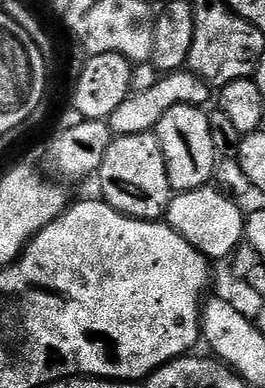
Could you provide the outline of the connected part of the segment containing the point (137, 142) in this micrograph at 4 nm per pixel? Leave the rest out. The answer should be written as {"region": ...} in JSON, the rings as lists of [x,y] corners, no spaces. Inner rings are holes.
{"region":[[[155,133],[135,134],[134,136],[113,137],[110,148],[106,148],[106,156],[102,156],[102,164],[98,171],[100,190],[103,201],[113,206],[118,212],[130,215],[131,218],[160,220],[167,215],[168,205],[173,196],[170,176],[166,172],[166,156],[162,156],[162,144]]]}

